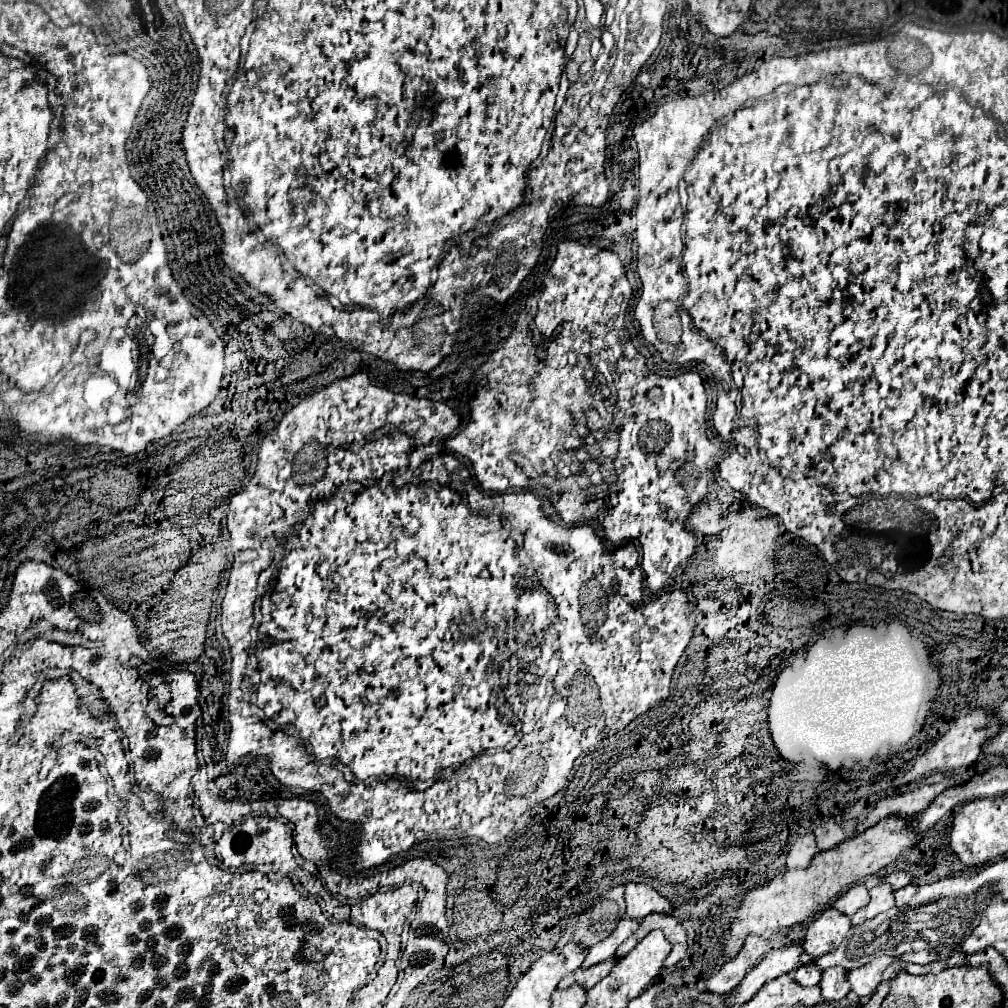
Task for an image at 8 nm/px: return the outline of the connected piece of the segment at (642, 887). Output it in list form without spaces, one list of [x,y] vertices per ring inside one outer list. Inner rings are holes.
[[[626,884],[626,916],[634,920],[642,920],[648,914],[662,912],[672,914],[674,906],[660,896],[650,884]]]

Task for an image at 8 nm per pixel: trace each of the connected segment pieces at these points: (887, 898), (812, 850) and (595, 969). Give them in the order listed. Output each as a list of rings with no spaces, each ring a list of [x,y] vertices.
[[[890,884],[874,886],[870,890],[870,896],[872,896],[872,900],[852,916],[852,924],[854,926],[856,924],[864,924],[866,920],[872,920],[874,916],[878,916],[878,914],[894,908],[894,890],[892,890]]]
[[[806,834],[794,842],[794,846],[788,854],[786,866],[788,868],[804,868],[812,862],[812,858],[816,854],[820,854],[820,848],[816,846],[816,838],[814,838],[814,834]]]
[[[614,956],[614,958],[608,958],[608,962],[600,962],[600,964],[590,966],[590,968],[578,968],[578,970],[566,974],[566,976],[560,980],[558,988],[564,990],[564,988],[568,988],[568,986],[580,984],[580,986],[586,986],[586,988],[590,990],[590,988],[596,986],[604,976],[610,974],[610,970],[614,968],[616,962],[618,962],[618,958]]]

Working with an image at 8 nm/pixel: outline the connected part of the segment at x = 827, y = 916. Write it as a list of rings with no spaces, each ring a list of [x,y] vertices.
[[[828,908],[820,912],[808,926],[808,932],[804,936],[804,952],[810,958],[818,958],[820,954],[836,950],[850,928],[852,928],[850,918],[840,914],[838,910]]]

